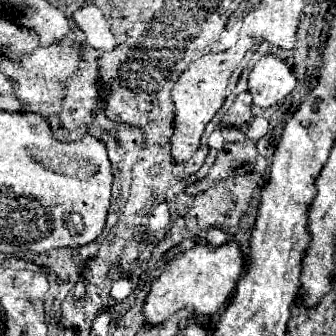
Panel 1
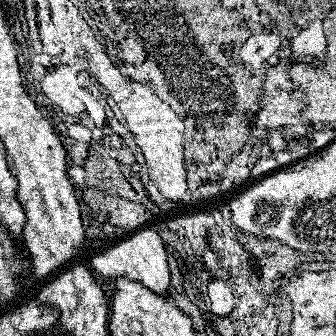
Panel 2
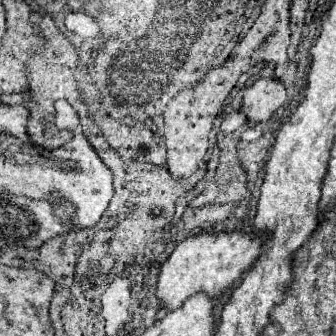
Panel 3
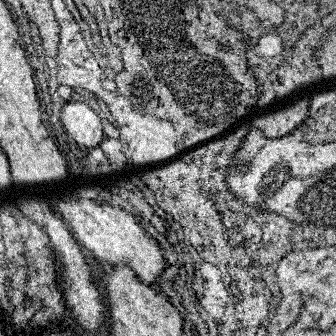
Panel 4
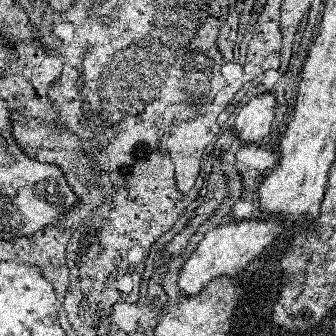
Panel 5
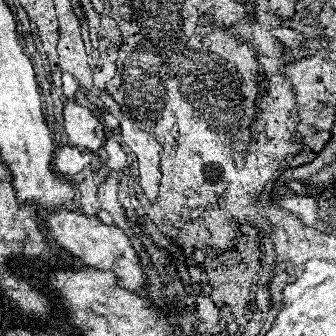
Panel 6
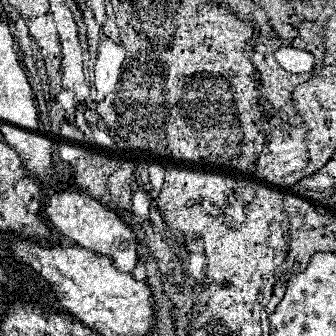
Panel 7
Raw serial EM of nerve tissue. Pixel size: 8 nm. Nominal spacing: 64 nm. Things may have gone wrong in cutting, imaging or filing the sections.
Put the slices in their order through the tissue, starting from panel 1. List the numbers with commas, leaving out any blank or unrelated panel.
1, 2, 3, 4, 5, 6, 7

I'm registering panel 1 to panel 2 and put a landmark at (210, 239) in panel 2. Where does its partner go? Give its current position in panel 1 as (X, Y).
(122, 246)

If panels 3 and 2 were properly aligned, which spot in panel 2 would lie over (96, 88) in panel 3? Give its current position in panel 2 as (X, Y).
(252, 109)

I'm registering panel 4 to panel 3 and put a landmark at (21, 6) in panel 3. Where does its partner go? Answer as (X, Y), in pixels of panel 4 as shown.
(321, 27)

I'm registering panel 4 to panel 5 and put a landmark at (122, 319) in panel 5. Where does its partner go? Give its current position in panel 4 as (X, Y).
(209, 307)

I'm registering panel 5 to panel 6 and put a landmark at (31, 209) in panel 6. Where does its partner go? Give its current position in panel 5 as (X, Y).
(304, 209)

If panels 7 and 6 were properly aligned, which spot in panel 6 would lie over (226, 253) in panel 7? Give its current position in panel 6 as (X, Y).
(221, 270)

